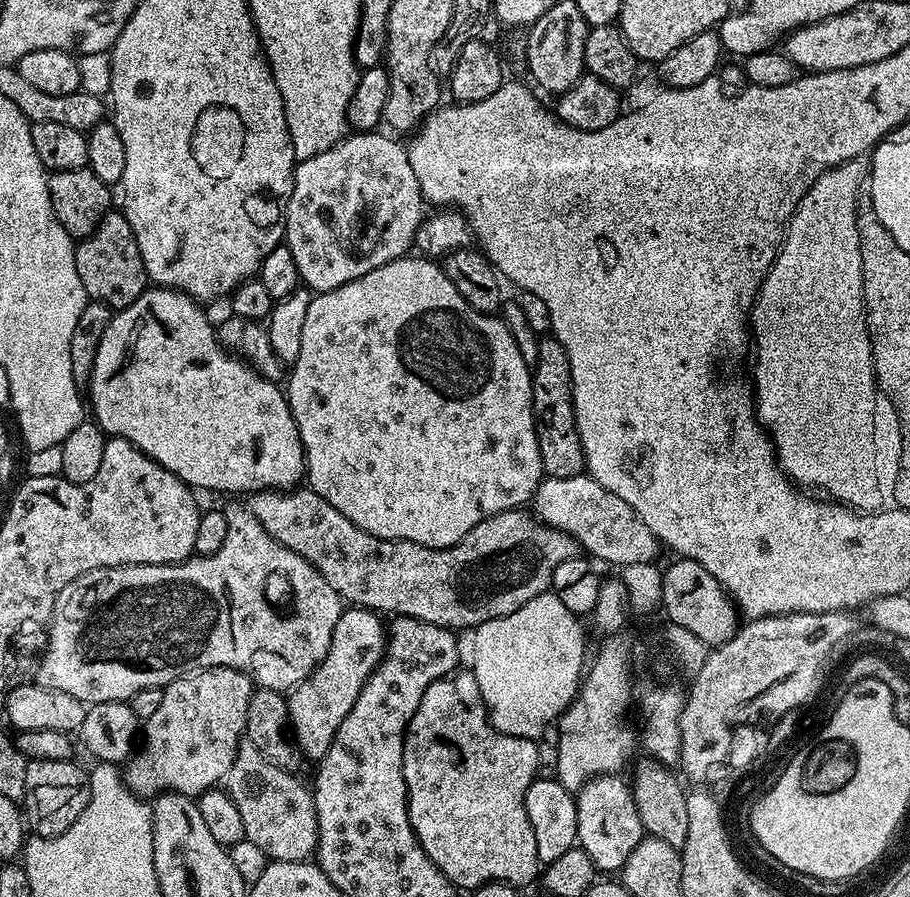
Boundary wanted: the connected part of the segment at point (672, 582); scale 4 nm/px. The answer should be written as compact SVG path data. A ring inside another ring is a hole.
M683 558L673 559L669 568L663 569L662 612L672 619L671 623L682 630L690 630L706 646L726 643L738 629L738 609L729 592L715 580L698 562Z

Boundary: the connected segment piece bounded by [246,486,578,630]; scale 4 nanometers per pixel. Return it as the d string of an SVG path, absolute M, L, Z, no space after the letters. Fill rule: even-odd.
M300 486L295 490L269 490L251 493L247 497L246 507L252 511L254 518L258 518L258 522L262 522L262 526L266 530L266 534L270 534L270 538L282 542L282 546L294 550L294 554L306 558L306 562L310 562L310 566L314 566L318 570L318 574L322 574L322 578L326 578L326 582L330 582L330 586L334 586L334 590L339 594L341 601L358 608L369 609L377 614L392 612L391 615L393 617L409 616L415 620L421 620L424 624L433 624L439 628L451 628L453 630L468 628L467 630L474 630L482 622L490 622L494 618L502 618L506 614L526 606L526 602L530 602L530 598L538 598L538 594L551 589L554 570L562 562L578 556L578 545L574 538L570 538L566 533L554 530L550 526L541 524L531 511L519 508L511 508L508 512L499 512L482 522L478 522L478 526L474 526L474 530L470 530L470 534L466 534L466 538L462 538L454 546L449 548L427 548L414 542L383 540L377 536L366 534L366 530L354 526L354 522L350 522L350 518L338 514L338 510L334 510L334 506L330 506L330 502L326 502L326 498L322 498L317 492L313 492L307 486Z

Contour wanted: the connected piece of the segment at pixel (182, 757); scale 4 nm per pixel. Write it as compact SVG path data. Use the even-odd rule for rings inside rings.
M206 668L172 680L164 688L158 711L143 721L142 743L135 755L127 761L128 769L123 769L124 783L129 790L141 798L155 798L161 792L177 792L199 798L206 790L227 781L228 771L245 735L246 710L253 691L254 685L246 673L233 668Z

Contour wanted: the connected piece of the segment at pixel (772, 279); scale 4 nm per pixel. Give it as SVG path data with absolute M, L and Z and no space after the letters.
M863 159L859 160L847 160L846 162L842 162L838 166L834 166L833 168L827 168L825 172L823 172L820 177L812 183L810 186L810 190L804 197L800 200L800 205L796 207L796 212L792 217L788 220L788 227L784 229L784 241L780 244L780 252L776 256L776 261L772 263L772 268L766 274L766 278L762 282L762 286L760 287L760 293L758 293L758 297L760 298L760 304L757 302L753 302L752 310L750 313L750 344L760 344L760 368L750 368L750 378L752 378L753 382L756 383L756 388L754 387L754 415L757 420L760 421L761 424L764 425L764 431L768 433L772 445L776 448L776 462L780 465L780 468L783 470L784 475L788 477L789 480L792 481L793 484L799 486L801 489L804 488L817 488L817 493L823 494L829 501L835 502L837 504L845 505L861 514L867 514L872 512L872 506L876 506L878 502L880 502L880 496L876 494L876 482L874 482L874 474L872 474L872 458L870 458L870 442L868 442L868 438L870 438L870 410L872 410L872 404L888 404L891 402L891 398L889 396L885 396L878 391L878 385L874 383L872 380L864 380L864 356L858 356L860 354L860 350L864 350L864 348L856 348L856 342L860 344L860 340L856 340L856 336L860 336L860 326L861 318L860 318L860 271L862 270L862 254L859 253L859 234L858 234L858 226L856 225L856 203L859 197L862 195L862 189L860 189L860 183L862 185L866 180L866 164Z

